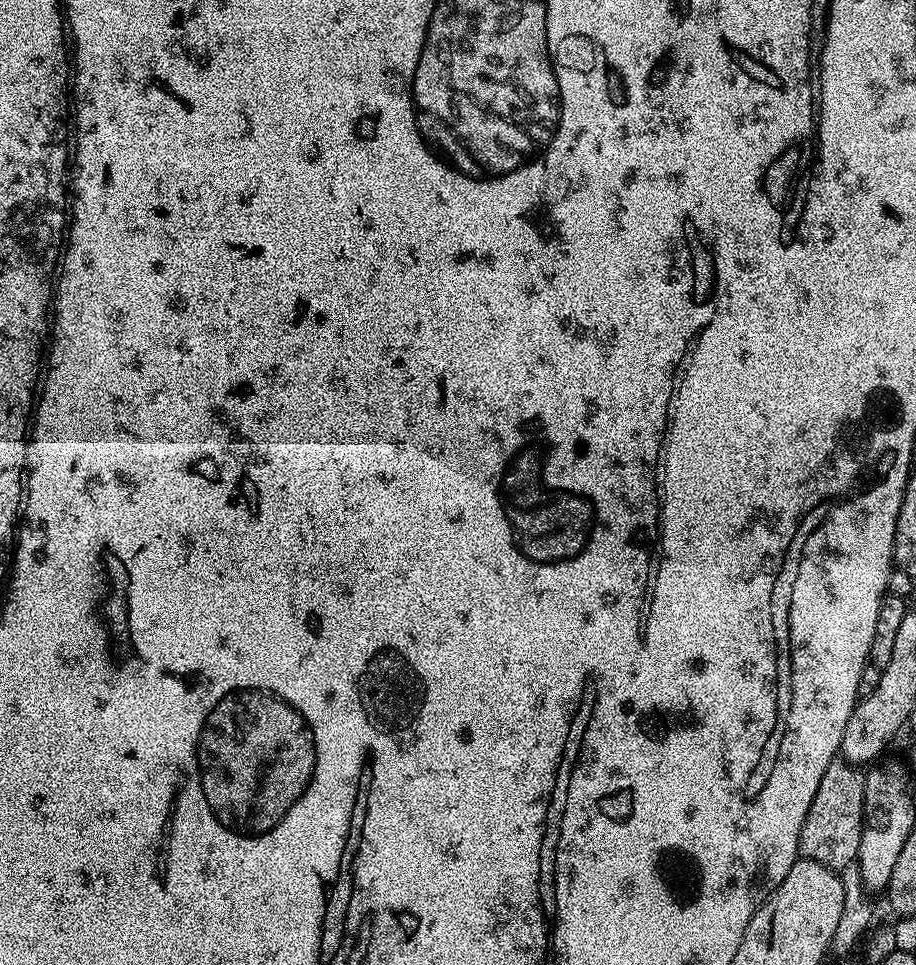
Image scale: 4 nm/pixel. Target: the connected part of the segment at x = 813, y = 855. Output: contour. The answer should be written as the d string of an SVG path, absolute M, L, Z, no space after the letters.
M843 758L832 760L826 766L814 802L806 810L806 822L802 822L800 856L803 859L822 862L822 866L833 870L855 864L864 825L864 778L865 773L857 765Z

